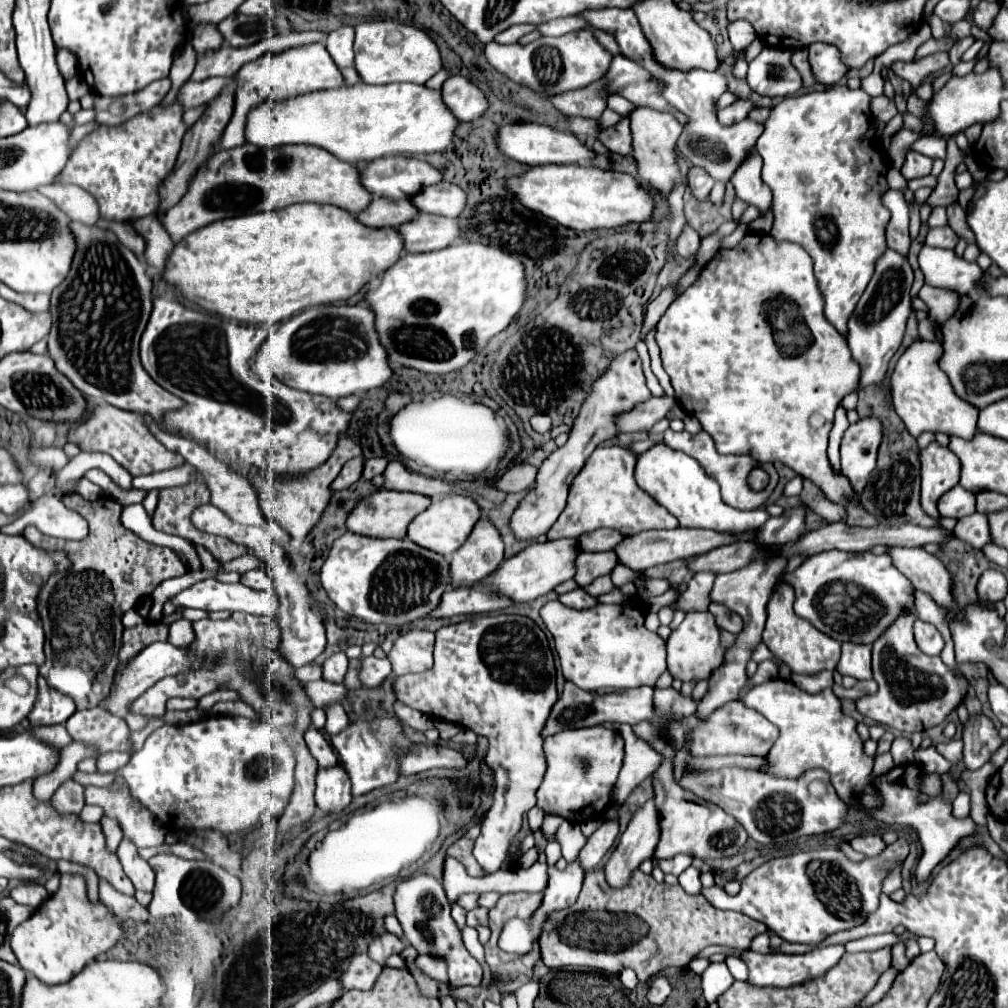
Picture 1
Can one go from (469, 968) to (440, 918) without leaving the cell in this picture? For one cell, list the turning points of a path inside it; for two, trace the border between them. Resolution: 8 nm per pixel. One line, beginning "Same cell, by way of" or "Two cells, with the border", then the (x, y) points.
Same cell, by way of (462, 967), (459, 951)

